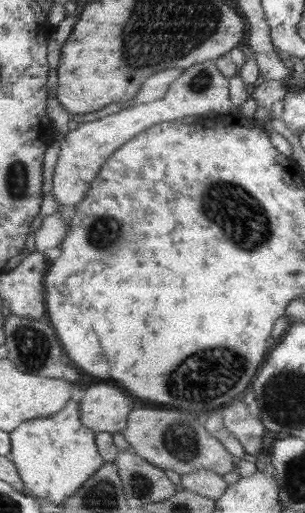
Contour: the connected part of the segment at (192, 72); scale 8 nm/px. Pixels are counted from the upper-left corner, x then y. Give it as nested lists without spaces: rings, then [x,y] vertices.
[[[212,60],[191,65],[183,70],[183,73],[169,84],[161,99],[147,103],[134,103],[128,108],[97,120],[81,122],[65,136],[57,131],[53,139],[60,143],[61,151],[54,173],[52,191],[58,202],[57,212],[63,213],[65,211],[63,207],[75,209],[83,202],[112,152],[140,131],[159,122],[178,121],[179,118],[207,114],[209,111],[215,111],[220,115],[234,113],[234,107],[228,96],[228,79],[219,73]]]

